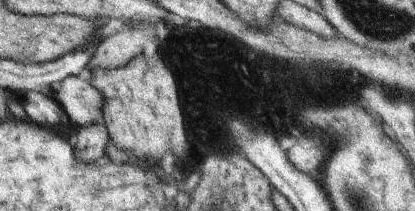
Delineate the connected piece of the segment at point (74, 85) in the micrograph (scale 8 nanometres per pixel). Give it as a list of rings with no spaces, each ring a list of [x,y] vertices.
[[[84,70],[80,75],[67,75],[53,87],[52,99],[64,110],[67,118],[78,125],[103,123],[103,95],[91,84],[91,73]]]

